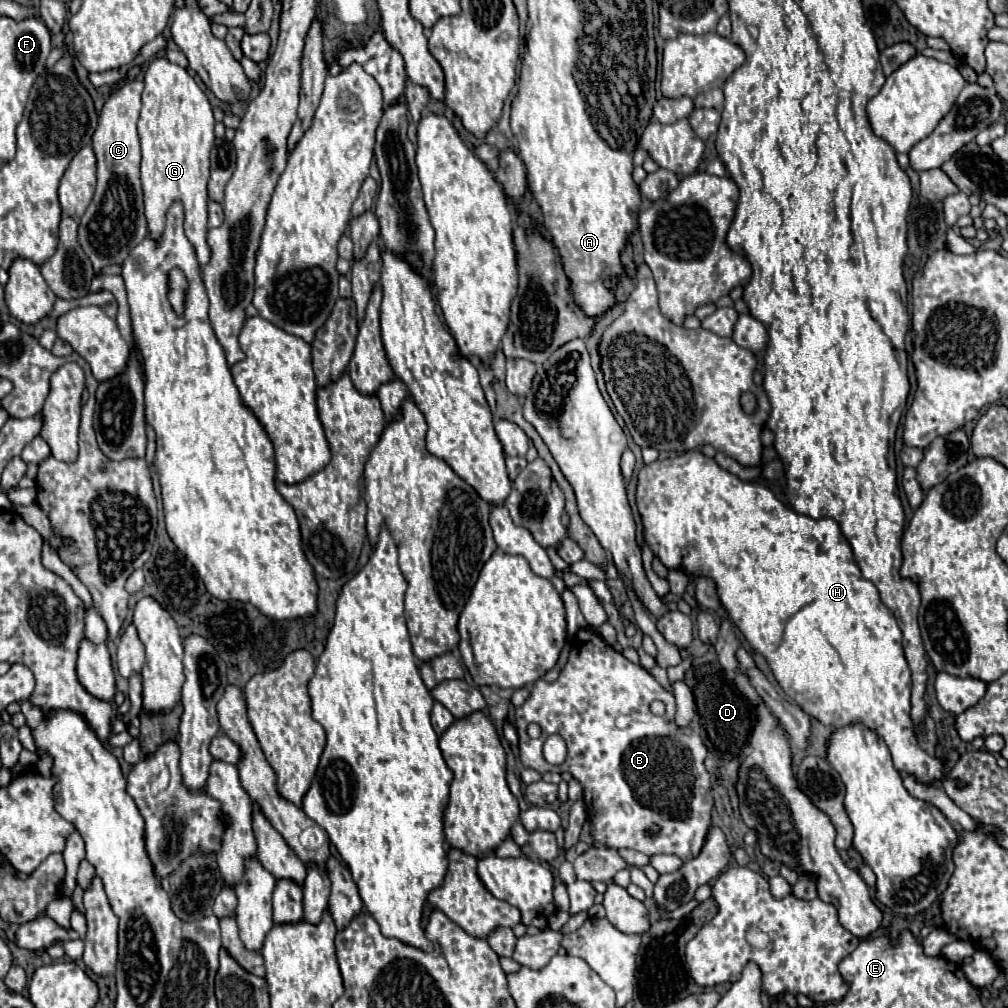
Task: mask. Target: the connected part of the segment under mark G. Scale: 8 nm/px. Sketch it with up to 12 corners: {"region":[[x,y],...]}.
{"region":[[167,57],[143,73],[141,183],[149,235],[169,205],[201,265],[215,119]]}

